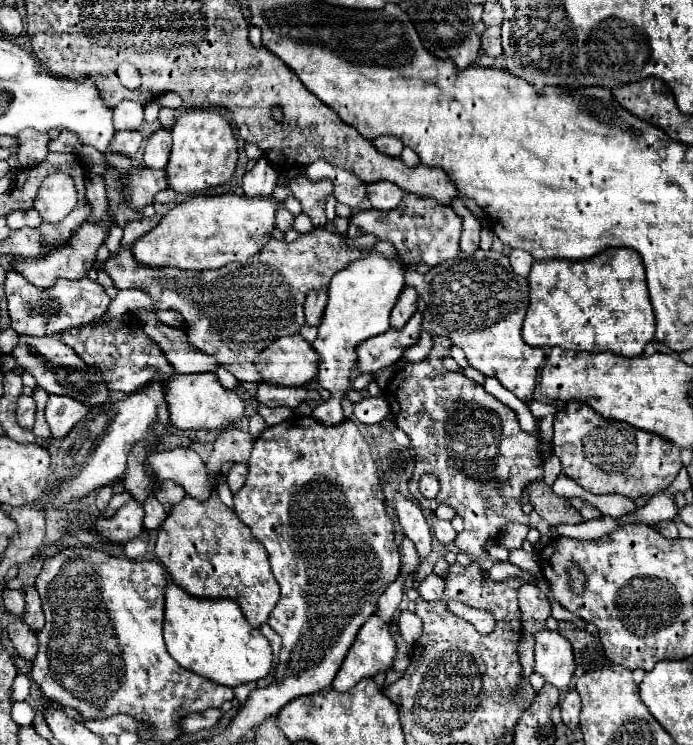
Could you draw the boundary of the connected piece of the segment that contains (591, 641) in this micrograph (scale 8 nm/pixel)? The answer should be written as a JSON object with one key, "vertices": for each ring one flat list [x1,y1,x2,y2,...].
{"vertices":[[560,621,558,633,572,643,578,667,582,667,584,671,594,671,594,669,602,669,606,665,604,647,596,635,588,633,586,629,574,627,572,621]]}

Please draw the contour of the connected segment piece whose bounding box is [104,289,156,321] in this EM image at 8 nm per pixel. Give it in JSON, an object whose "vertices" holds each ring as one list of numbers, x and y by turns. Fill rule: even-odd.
{"vertices":[[122,289,118,291,116,299,110,303,108,311,106,311,106,319,116,319,118,315,122,313,130,313,130,311,136,311,136,309,154,309,154,299,146,293,146,291,140,291,140,289]]}

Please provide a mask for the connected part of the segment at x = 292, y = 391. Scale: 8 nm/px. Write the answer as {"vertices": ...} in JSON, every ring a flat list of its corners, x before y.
{"vertices":[[260,383,256,399,268,407,296,409,304,401,316,403,320,399,320,393,316,389,310,389,310,387,280,387,280,385]]}

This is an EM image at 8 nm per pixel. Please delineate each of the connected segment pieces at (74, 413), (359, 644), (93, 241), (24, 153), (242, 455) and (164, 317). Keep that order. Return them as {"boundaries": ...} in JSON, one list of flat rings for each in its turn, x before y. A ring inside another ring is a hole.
{"boundaries":[[[50,395,44,415,50,425,50,431,54,437,64,437,68,431,88,413,88,407,72,397,64,395]],[[374,613,358,631,348,655,332,681,336,691,348,691,362,677,374,677,382,669,390,669,396,657,396,643,388,625]],[[108,207,106,213,104,213,104,217,102,217,102,221,90,221,90,219,84,221,82,227,78,227,62,247,58,247,58,251,54,249,50,255,40,257,40,259,14,259,12,267,18,273,22,273,36,287,50,287,50,283,54,283,58,277,64,277,64,279,82,279,94,267,96,251,104,243,104,239,108,237,108,229,114,223,116,223,114,209]],[[25,129,16,137,18,159,22,167,34,167,48,155,48,135,35,129]],[[226,429,214,443,214,451,206,463,206,469,214,477,222,463,248,463,254,437,240,429]],[[156,311,156,317,164,323,164,325,170,325,170,327,182,327,182,315,174,313,174,311]]]}

